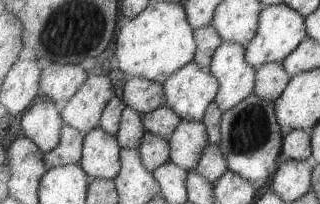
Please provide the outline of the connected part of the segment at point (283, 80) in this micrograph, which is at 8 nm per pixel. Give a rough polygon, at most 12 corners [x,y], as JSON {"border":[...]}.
{"border":[[283,63],[257,70],[253,94],[276,102],[291,76]]}

